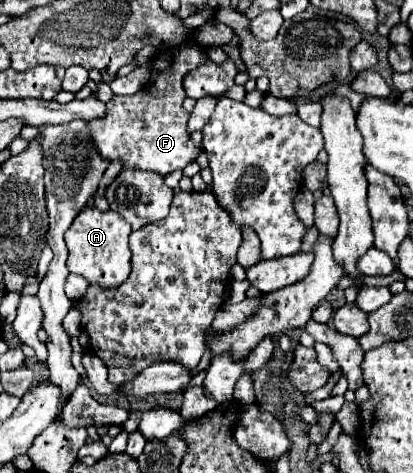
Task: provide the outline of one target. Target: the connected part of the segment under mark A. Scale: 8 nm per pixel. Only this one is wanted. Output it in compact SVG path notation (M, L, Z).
M84 207L80 215L74 219L72 227L66 231L66 245L68 245L68 271L82 275L88 283L100 285L102 289L116 289L120 287L130 271L130 247L128 247L128 235L130 225L116 215L114 211L98 211L96 207Z

